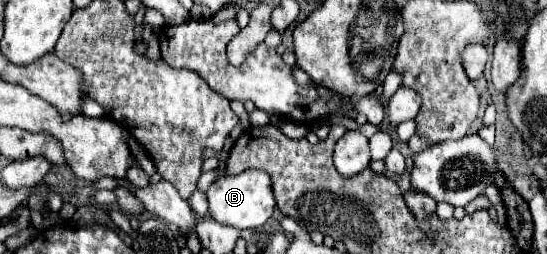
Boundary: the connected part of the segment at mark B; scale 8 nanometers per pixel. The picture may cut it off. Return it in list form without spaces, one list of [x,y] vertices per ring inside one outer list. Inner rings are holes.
[[[247,169],[239,175],[223,175],[211,183],[207,191],[209,213],[217,223],[231,225],[235,229],[261,229],[275,209],[275,199],[271,191],[271,179],[261,169]]]

